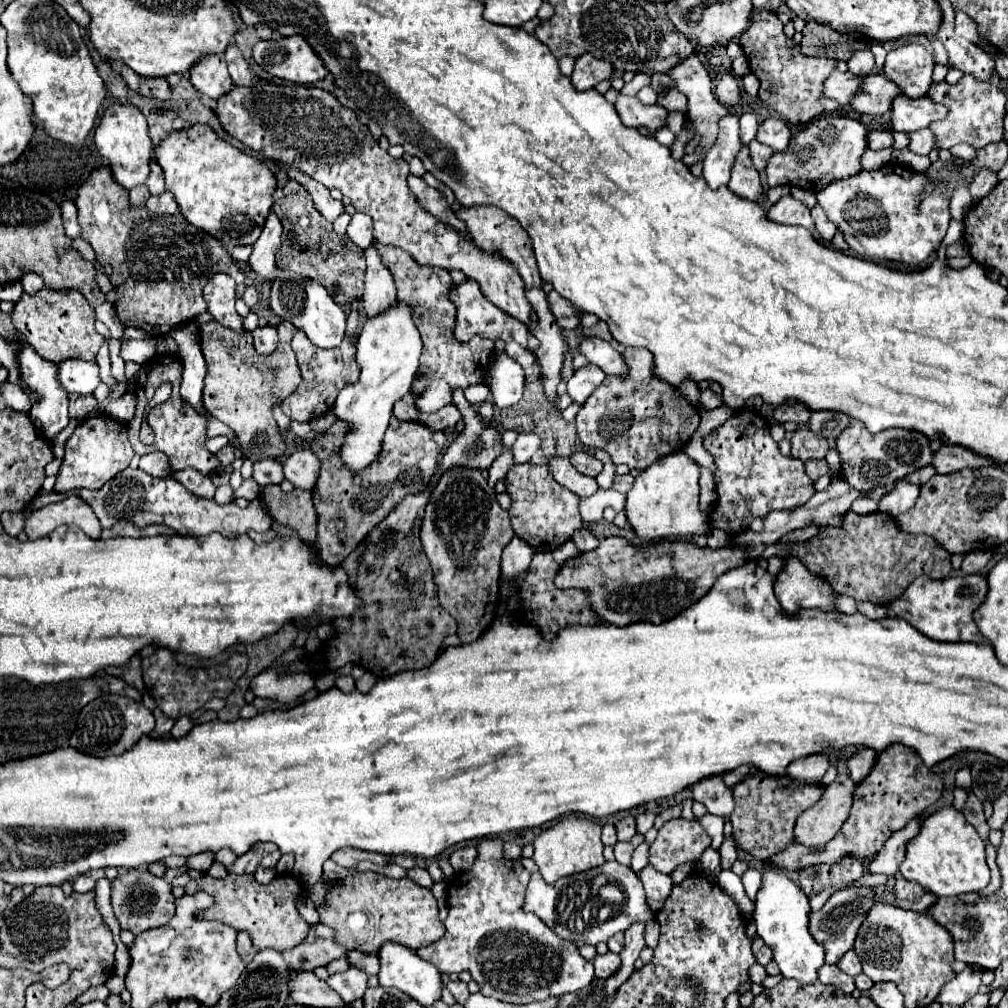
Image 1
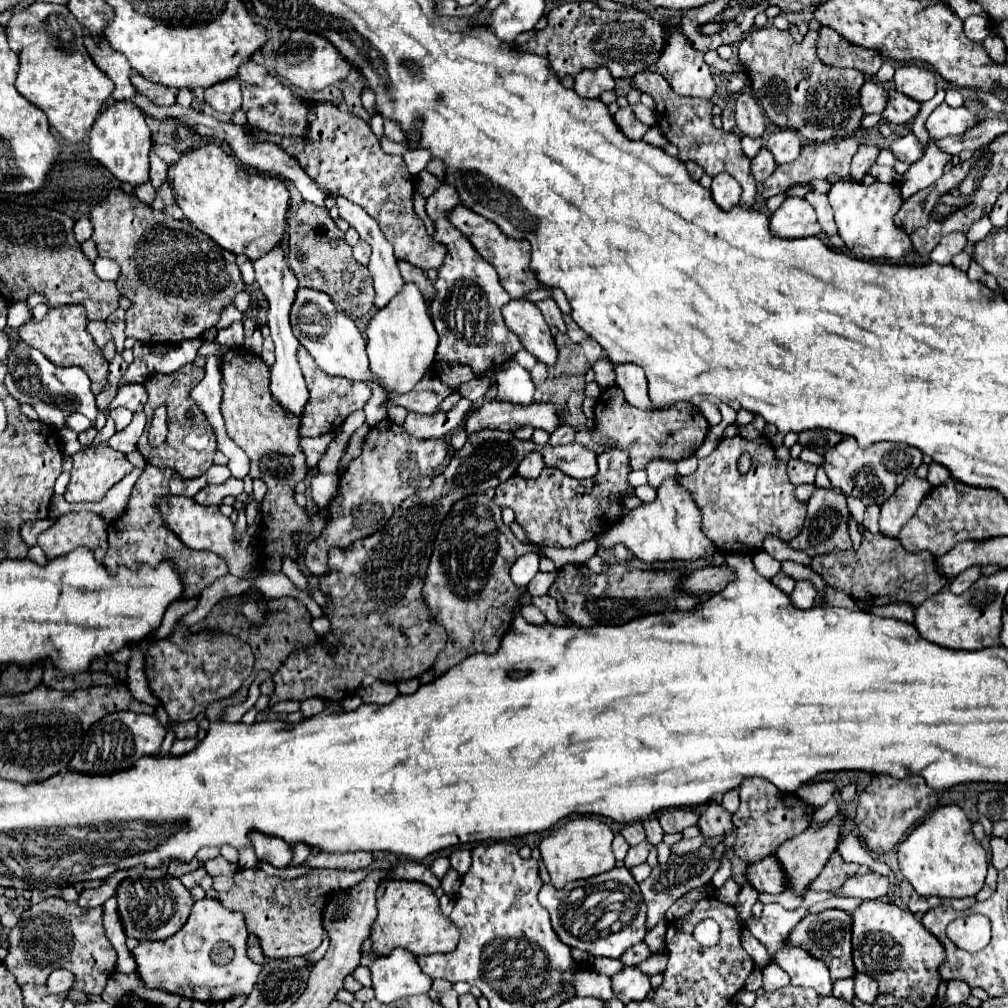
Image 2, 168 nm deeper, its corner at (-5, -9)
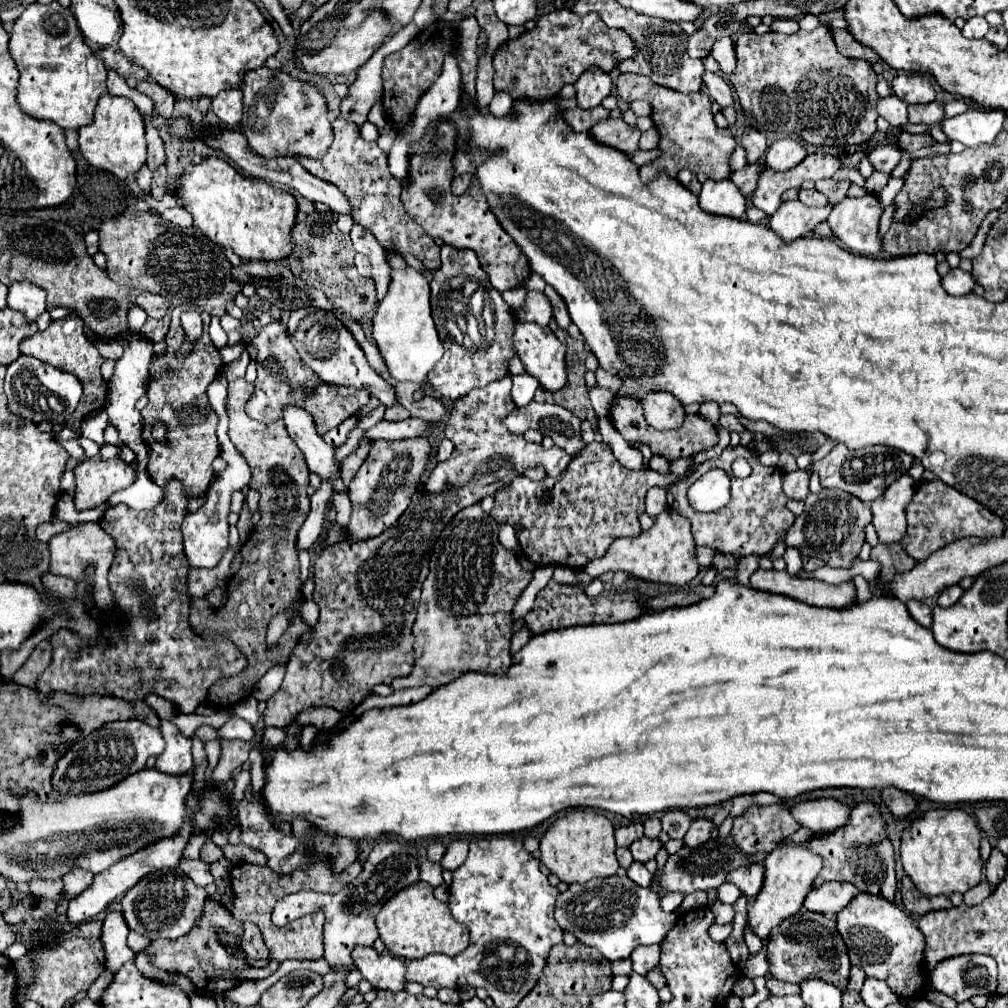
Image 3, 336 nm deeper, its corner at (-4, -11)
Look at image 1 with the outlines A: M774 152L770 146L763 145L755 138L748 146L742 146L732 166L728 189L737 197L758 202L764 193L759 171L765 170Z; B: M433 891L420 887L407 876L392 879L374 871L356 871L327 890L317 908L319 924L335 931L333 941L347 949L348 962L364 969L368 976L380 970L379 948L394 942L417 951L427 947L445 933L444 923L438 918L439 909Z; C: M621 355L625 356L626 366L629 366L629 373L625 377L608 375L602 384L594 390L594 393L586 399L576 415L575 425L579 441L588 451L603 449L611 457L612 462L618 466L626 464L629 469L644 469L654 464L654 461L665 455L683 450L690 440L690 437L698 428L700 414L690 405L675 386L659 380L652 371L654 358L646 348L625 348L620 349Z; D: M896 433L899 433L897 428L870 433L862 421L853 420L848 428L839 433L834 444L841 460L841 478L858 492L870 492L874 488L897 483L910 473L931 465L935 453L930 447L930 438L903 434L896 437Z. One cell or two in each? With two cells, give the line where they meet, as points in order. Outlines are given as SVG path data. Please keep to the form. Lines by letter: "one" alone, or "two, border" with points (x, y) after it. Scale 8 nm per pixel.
A: two, border (747, 146), (753, 167), (758, 172)
B: two, border (348, 951), (360, 950), (376, 954)
C: one
D: one

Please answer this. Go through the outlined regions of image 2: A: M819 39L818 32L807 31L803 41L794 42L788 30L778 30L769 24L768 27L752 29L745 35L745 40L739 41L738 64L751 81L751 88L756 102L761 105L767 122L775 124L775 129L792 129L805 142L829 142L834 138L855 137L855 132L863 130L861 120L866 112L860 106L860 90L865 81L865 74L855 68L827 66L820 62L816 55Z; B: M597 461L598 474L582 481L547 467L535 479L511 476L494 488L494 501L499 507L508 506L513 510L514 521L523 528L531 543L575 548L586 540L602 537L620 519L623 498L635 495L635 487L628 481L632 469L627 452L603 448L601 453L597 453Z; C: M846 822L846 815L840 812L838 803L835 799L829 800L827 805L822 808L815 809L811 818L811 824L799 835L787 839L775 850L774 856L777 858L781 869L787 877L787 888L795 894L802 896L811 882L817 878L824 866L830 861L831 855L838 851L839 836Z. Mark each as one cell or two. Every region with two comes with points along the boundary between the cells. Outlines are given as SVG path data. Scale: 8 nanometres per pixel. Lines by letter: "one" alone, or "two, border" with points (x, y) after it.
A: one
B: one
C: two, border (840, 812), (822, 824), (811, 824)

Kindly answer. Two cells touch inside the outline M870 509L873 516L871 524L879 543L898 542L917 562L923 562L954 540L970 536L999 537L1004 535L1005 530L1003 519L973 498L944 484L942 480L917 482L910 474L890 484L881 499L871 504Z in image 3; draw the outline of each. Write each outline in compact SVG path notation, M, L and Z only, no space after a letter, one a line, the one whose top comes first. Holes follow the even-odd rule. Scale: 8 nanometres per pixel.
M910 474L901 476L886 488L881 499L871 504L873 520L879 543L902 541L907 529L907 506L914 498L918 483Z
M942 480L920 481L907 509L907 529L900 545L917 562L923 562L946 544L970 536L991 538L1004 535L1004 521L973 498L944 484Z

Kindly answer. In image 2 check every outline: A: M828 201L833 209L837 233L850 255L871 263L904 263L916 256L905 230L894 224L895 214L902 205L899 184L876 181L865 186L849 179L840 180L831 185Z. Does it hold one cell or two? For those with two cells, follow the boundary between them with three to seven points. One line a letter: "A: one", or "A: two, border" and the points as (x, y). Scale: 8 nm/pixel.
A: one

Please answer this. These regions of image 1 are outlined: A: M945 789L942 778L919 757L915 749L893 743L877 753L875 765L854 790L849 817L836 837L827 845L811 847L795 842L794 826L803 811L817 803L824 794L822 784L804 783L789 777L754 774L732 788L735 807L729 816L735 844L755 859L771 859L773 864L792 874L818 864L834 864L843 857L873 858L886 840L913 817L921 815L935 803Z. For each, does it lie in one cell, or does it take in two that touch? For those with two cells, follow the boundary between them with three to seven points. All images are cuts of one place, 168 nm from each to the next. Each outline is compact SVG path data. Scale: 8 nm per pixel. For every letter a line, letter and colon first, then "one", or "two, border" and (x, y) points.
A: two, border (795, 842), (781, 850), (768, 857)

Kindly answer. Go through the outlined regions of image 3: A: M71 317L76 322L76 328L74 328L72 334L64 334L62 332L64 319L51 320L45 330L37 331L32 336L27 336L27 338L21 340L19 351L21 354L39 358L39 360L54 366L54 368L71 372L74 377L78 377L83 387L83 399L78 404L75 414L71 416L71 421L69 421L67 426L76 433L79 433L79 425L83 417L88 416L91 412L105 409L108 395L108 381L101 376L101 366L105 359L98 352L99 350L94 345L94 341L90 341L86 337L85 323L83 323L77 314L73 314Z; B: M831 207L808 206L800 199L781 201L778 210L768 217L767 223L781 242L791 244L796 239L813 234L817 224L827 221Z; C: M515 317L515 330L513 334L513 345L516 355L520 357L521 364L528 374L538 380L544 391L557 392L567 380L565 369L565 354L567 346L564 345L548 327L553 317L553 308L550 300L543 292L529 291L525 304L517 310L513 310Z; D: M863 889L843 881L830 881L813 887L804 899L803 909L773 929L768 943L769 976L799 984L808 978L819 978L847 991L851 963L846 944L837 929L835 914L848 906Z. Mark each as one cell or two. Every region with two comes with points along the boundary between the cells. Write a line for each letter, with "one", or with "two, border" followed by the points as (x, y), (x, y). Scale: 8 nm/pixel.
A: one
B: one
C: two, border (516, 320), (529, 320), (547, 325)
D: two, border (803, 909), (819, 912), (834, 915)

